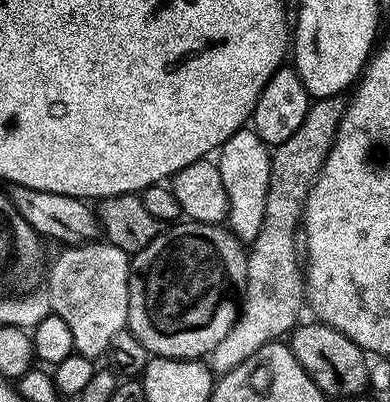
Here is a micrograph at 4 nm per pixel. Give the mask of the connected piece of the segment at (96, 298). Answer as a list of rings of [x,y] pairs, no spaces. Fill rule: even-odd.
[[[102,238],[71,244],[56,255],[51,268],[51,302],[54,311],[73,326],[79,347],[102,353],[104,346],[127,323],[132,253]]]

